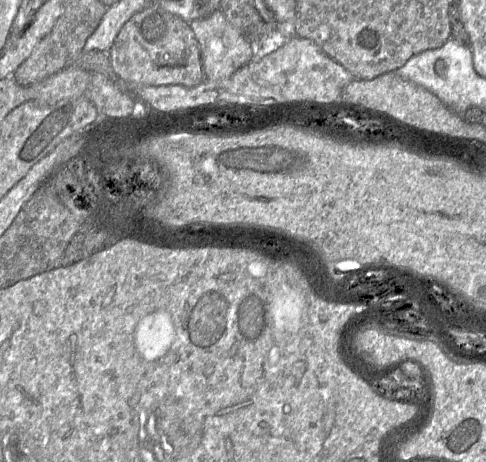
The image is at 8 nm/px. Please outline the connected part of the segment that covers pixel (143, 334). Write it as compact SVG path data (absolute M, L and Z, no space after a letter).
M165 310L145 316L138 323L134 333L134 345L138 355L151 361L166 354L174 339L174 324L171 315Z

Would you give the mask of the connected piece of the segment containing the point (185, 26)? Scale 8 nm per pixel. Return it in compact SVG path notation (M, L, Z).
M148 4L121 28L107 52L116 77L147 86L194 87L205 80L201 51L190 23L159 4Z

